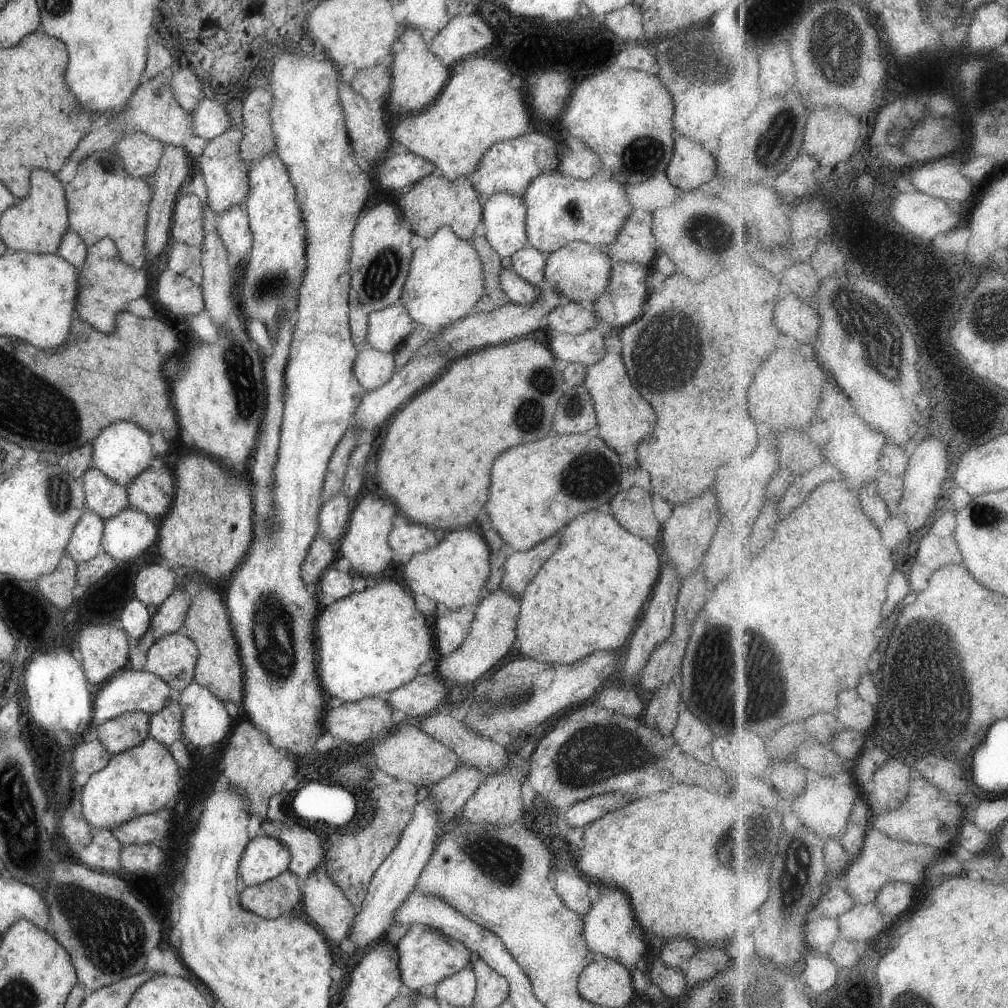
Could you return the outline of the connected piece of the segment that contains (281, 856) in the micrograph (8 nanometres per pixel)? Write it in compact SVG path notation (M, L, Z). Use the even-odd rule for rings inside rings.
M254 837L246 845L240 860L239 873L245 886L264 884L288 870L290 852L276 838Z

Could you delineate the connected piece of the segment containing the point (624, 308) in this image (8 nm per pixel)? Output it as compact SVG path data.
M616 261L611 264L611 278L607 288L595 297L593 311L596 321L608 324L616 330L622 330L632 322L639 320L647 310L649 292L646 283L646 268L637 263Z

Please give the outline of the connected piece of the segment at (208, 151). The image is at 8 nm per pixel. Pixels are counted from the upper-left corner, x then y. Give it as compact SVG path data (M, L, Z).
M237 127L226 130L224 134L209 140L208 146L195 161L198 172L202 174L208 188L207 203L212 212L222 214L232 206L244 205L250 186L248 186L249 165L240 156L240 142L244 134Z

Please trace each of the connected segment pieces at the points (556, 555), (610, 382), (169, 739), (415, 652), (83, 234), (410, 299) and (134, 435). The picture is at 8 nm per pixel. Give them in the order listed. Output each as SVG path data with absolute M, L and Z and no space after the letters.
M597 509L576 516L557 534L560 534L560 548L548 557L522 593L515 634L522 656L548 664L569 665L596 651L618 650L628 640L628 636L636 630L648 598L654 592L662 557L658 546L634 536L612 515L603 514Z
M614 350L606 351L604 358L592 366L587 366L583 386L590 392L592 404L597 416L599 437L618 454L637 452L638 444L648 440L656 424L652 406L640 396L637 387L632 386L622 358Z
M173 698L156 714L150 715L148 722L149 736L160 741L164 746L170 746L176 741L184 741L182 734L182 710L177 700Z
M333 565L326 569L315 589L318 595L329 594L336 600L320 612L314 624L320 686L328 698L344 700L345 703L380 697L406 686L418 675L418 668L435 656L433 629L428 626L426 616L416 608L414 596L408 594L406 588L394 580L380 577L376 586L357 593L352 587L352 579L351 572L342 572Z
M113 147L90 154L88 158L78 163L76 170L74 179L65 184L70 231L77 234L87 246L92 246L106 237L112 239L120 258L134 268L141 268L146 261L146 256L144 256L146 222L148 222L148 211L154 196L151 186L141 177L130 176L124 170L122 160L116 154L116 148Z
M443 226L426 239L422 248L414 250L400 304L408 310L413 322L431 332L440 332L474 314L475 304L484 294L484 266L476 248L471 241L462 240L452 228Z
M116 422L104 428L91 445L93 467L125 487L132 484L132 481L136 480L136 477L140 476L146 468L150 468L152 458L155 457L150 435L138 424L132 424L132 422Z

